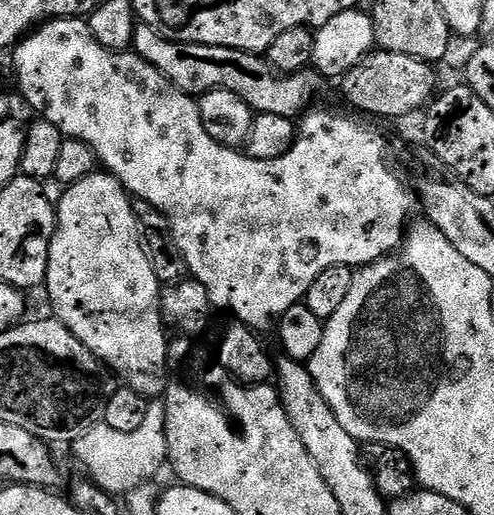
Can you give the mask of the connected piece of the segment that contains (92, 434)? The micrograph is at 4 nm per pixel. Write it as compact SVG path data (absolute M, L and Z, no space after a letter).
M155 399L148 404L145 420L137 431L113 431L113 427L97 424L89 427L81 439L73 442L75 457L83 464L88 478L104 493L126 495L132 489L154 482L155 476L168 464L167 440L165 439L166 404Z

